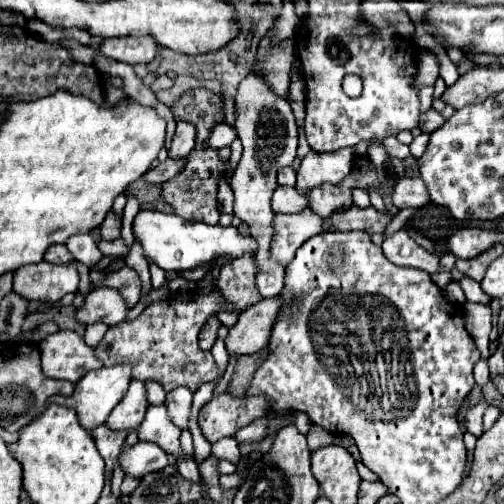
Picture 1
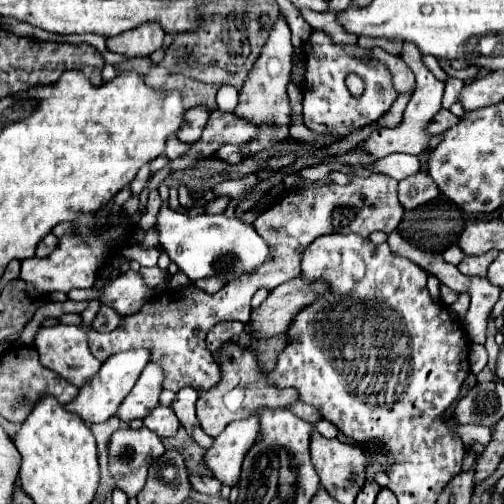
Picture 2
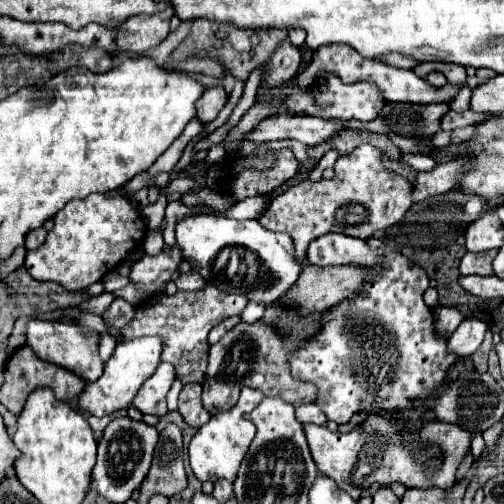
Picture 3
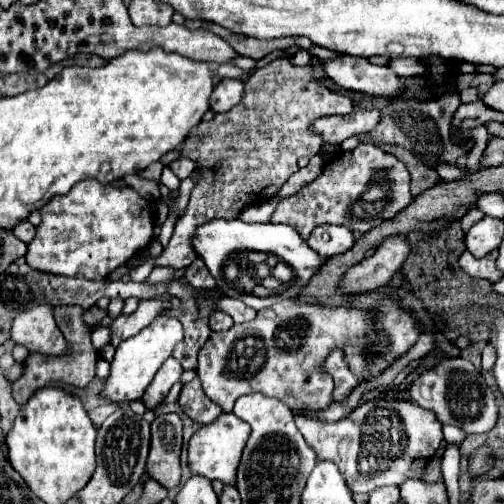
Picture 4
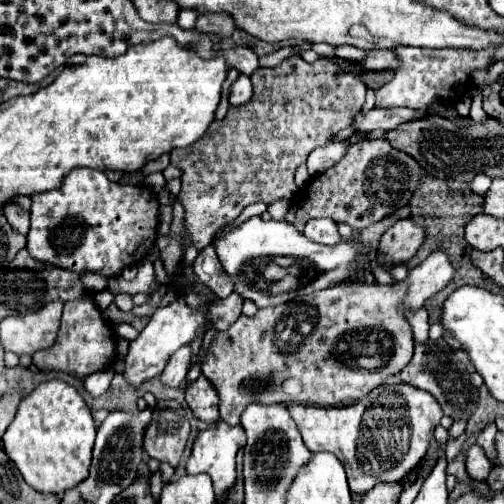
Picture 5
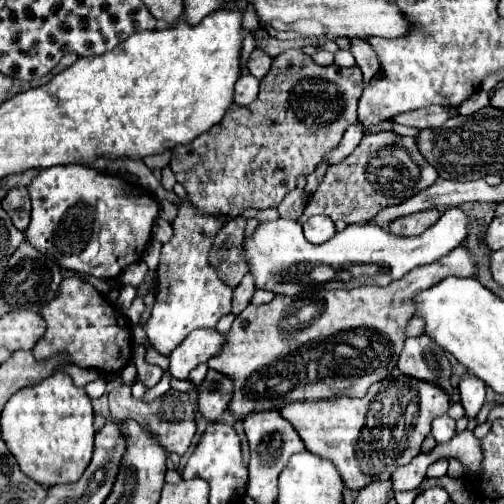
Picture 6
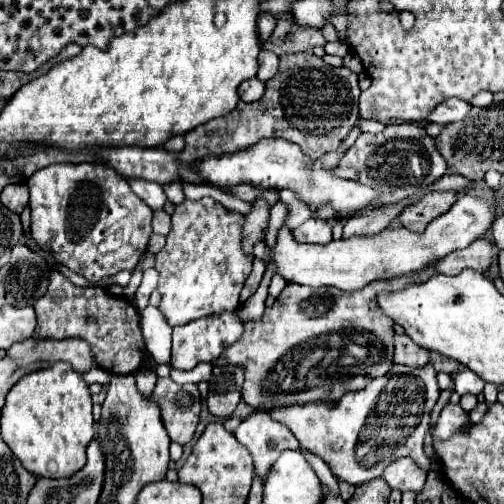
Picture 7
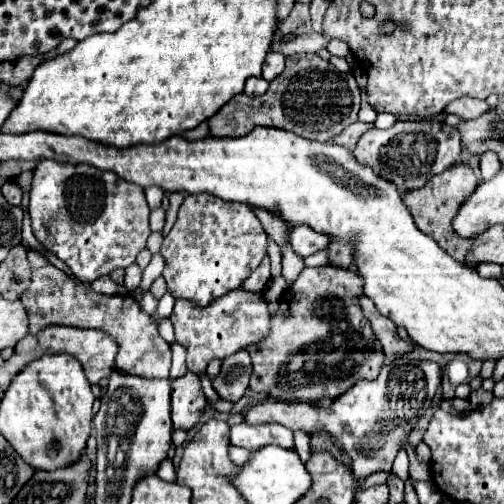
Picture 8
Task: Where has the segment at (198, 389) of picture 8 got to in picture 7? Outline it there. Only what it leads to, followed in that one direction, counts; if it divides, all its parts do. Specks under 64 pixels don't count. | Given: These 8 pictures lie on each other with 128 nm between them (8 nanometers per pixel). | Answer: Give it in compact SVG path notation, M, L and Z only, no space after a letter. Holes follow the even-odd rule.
M158 378L154 394L170 440L186 446L196 432L200 414L200 392L196 384L180 386L170 378Z

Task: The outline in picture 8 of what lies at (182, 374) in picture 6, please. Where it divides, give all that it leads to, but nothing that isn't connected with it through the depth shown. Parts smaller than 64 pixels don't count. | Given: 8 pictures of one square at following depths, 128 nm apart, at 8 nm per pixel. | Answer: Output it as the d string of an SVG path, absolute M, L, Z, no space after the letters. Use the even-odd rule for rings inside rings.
M242 288L236 292L228 292L220 300L212 302L208 308L196 308L186 300L176 300L174 312L170 316L176 342L186 348L186 364L194 374L206 372L206 366L214 358L228 358L242 350L248 344L256 344L268 334L268 306L262 294L244 292Z

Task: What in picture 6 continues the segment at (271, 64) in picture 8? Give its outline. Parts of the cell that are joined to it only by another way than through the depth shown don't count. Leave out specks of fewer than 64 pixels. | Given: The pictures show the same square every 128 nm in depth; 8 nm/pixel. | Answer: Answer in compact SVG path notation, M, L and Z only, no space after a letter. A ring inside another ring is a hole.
M256 48L256 50L250 54L250 60L248 60L248 72L260 80L260 78L266 76L270 64L272 64L272 58L270 58L266 52L262 52L262 50Z

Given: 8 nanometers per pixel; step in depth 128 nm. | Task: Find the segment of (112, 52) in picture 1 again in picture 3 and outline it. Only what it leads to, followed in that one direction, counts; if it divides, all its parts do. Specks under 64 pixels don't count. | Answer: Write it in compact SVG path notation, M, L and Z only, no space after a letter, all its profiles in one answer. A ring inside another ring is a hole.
M172 6L158 14L138 14L124 22L124 32L116 34L116 44L124 52L144 52L158 46L170 32L170 18L174 16Z

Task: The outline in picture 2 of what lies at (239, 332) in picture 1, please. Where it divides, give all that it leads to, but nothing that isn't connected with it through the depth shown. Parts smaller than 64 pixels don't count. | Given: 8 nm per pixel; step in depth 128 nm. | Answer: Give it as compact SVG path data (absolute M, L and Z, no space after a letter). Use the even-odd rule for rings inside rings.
M302 278L288 280L274 288L270 296L250 314L248 326L254 338L270 338L284 334L288 330L288 322L292 322L292 316L308 306L318 292L324 292L324 282L306 284Z

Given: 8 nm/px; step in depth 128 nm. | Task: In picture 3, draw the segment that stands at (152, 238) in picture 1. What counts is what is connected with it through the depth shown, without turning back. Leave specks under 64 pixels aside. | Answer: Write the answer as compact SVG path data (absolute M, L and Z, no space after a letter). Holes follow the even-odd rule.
M194 214L188 218L182 218L176 222L176 246L182 252L182 258L208 280L208 284L216 284L220 290L230 292L232 280L226 276L226 268L218 270L216 260L226 248L246 248L252 250L260 260L260 272L266 274L266 280L270 280L268 288L254 288L254 290L242 290L250 300L274 304L280 300L280 296L298 280L300 272L306 264L298 264L294 258L292 240L284 236L282 232L270 232L258 224L258 220L234 220L228 216L214 216L214 214Z

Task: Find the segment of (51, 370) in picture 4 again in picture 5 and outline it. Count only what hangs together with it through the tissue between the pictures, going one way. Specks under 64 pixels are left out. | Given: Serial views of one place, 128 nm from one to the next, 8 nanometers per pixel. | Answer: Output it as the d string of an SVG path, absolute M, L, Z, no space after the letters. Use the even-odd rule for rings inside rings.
M88 294L80 300L66 302L64 316L62 316L62 328L60 328L56 344L52 348L40 350L32 356L32 362L40 370L66 372L66 374L72 374L76 378L86 378L98 370L104 370L104 368L112 366L114 360L116 360L114 334L112 334L108 322L102 318L102 312L94 304L92 296L88 296Z

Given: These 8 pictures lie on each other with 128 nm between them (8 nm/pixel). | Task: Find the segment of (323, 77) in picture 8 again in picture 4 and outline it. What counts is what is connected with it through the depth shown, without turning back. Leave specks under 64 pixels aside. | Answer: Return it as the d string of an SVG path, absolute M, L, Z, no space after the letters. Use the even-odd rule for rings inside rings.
M278 58L264 68L258 68L244 86L242 100L228 112L216 114L210 122L200 122L192 132L188 134L188 140L184 140L182 156L196 162L196 170L200 172L200 180L196 188L192 190L190 202L182 218L176 222L174 234L168 242L168 246L162 250L162 254L154 260L154 266L180 270L186 268L190 262L196 260L196 252L192 252L190 238L196 226L214 220L214 218L238 218L240 212L258 202L266 202L278 194L278 190L284 186L284 182L298 172L298 160L302 156L316 156L320 152L320 138L312 136L308 132L308 124L316 120L316 116L330 116L330 114L350 114L354 110L354 100L348 94L336 94L328 88L320 86L312 78L312 66L300 66L296 68L290 64L288 58Z

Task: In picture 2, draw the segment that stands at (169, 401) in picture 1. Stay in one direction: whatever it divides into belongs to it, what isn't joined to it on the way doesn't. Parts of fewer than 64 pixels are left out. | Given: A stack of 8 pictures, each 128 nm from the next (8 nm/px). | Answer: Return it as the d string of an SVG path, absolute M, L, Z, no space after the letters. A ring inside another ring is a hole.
M182 388L180 392L176 392L174 400L172 400L172 410L176 412L180 424L184 426L184 430L204 448L212 446L212 438L208 434L204 434L204 430L200 428L200 422L196 418L196 400L198 400L198 392L194 388Z

